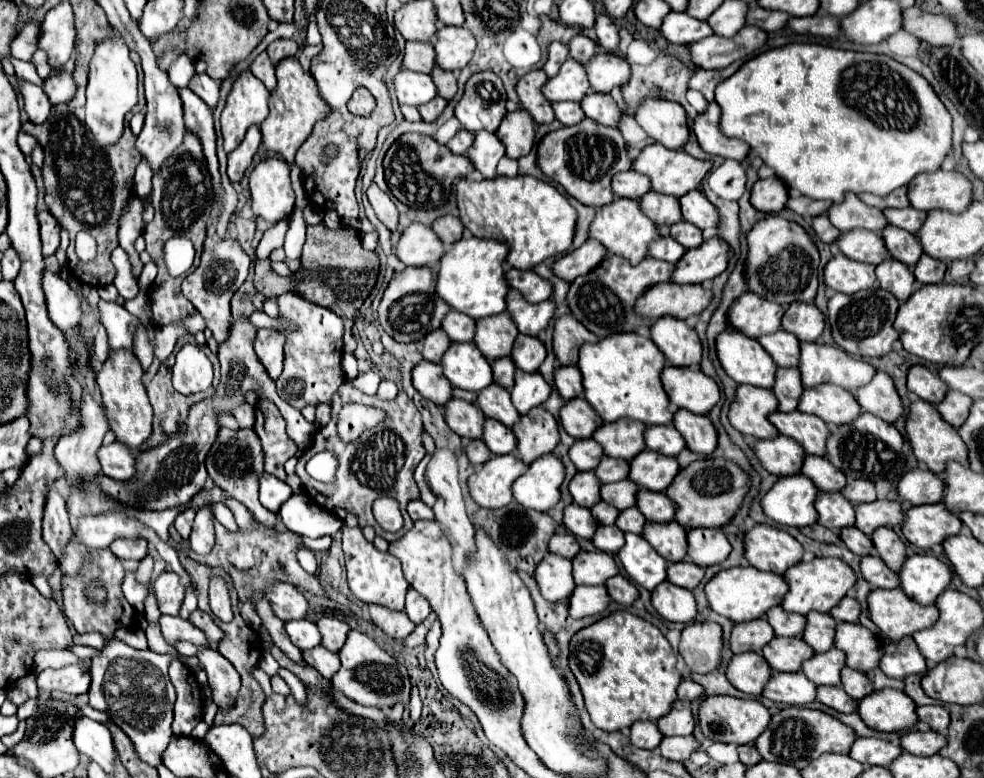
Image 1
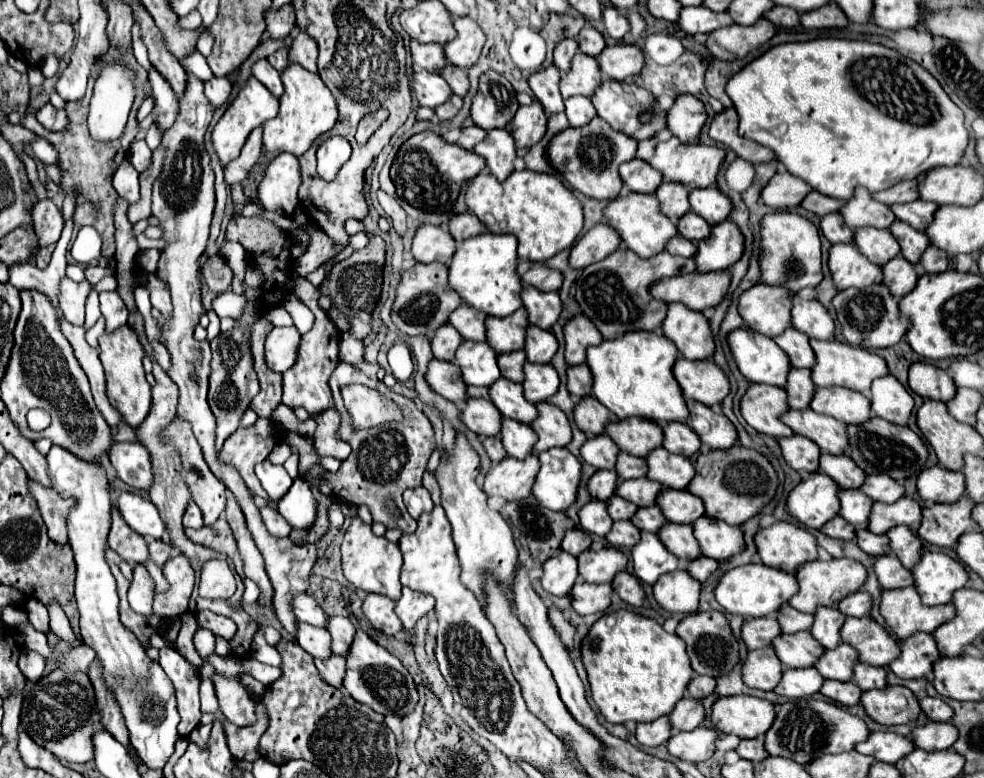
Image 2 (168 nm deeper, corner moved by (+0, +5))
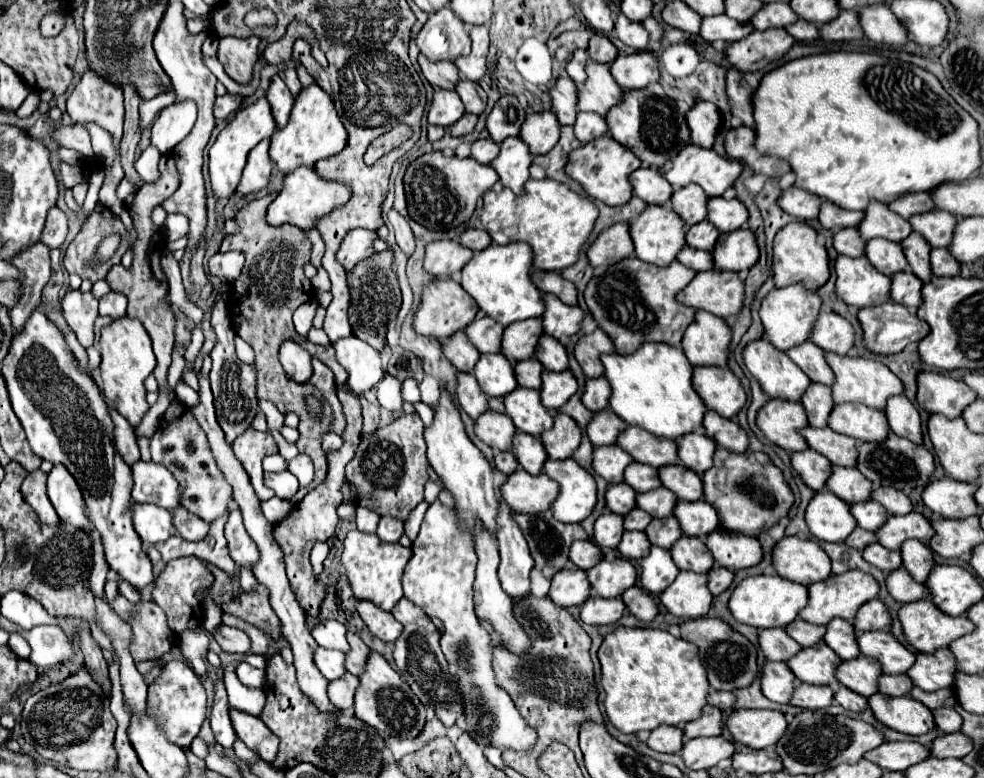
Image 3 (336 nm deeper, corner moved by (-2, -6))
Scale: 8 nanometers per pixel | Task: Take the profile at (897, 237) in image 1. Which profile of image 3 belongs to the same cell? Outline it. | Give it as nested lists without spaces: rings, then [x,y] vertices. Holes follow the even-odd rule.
[[[911,232],[903,242],[903,252],[907,256],[907,262],[913,270],[913,274],[917,278],[921,278],[923,282],[929,282],[931,278],[931,266],[929,266],[929,252],[931,246],[927,244],[927,240],[923,240],[923,236],[919,236],[917,232]]]

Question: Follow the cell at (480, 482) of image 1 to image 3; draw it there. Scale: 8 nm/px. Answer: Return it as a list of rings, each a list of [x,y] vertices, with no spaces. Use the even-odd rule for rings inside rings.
[[[517,468],[513,474],[509,474],[507,482],[501,486],[501,496],[509,508],[523,514],[547,510],[557,494],[559,486],[545,474],[531,476],[529,472],[523,472],[523,468]]]

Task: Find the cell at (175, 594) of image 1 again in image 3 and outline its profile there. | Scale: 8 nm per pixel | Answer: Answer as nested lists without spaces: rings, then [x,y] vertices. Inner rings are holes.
[[[177,558],[177,560],[171,560],[163,572],[159,574],[159,578],[153,582],[151,586],[151,598],[155,604],[159,604],[159,608],[167,614],[167,626],[173,630],[173,632],[183,632],[187,628],[197,628],[201,624],[201,606],[195,598],[195,592],[203,586],[211,586],[213,584],[213,576],[211,572],[207,570],[205,562],[199,560],[199,558]]]

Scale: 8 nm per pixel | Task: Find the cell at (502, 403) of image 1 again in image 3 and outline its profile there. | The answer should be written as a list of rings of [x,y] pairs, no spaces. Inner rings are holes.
[[[517,388],[505,396],[505,414],[513,420],[515,428],[533,436],[549,430],[553,418],[539,400],[539,390]]]

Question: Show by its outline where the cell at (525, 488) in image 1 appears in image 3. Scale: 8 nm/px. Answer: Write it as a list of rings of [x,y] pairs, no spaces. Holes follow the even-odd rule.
[[[573,458],[547,460],[543,472],[559,484],[559,494],[551,504],[551,512],[559,522],[581,522],[597,504],[597,486],[593,476]]]

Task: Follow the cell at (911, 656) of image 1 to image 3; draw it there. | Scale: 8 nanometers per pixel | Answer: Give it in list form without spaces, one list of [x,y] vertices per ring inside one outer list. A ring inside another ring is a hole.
[[[939,648],[931,654],[917,654],[917,660],[913,668],[907,670],[907,676],[911,678],[913,686],[925,692],[935,692],[953,684],[955,670],[955,656],[951,650]]]

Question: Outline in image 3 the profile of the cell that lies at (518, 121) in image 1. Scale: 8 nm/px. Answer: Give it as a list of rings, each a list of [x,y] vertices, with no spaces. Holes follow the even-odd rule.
[[[549,110],[549,112],[537,112],[537,114],[527,114],[519,138],[525,140],[525,144],[529,146],[531,154],[545,154],[549,152],[557,140],[559,140],[559,122],[557,116]]]

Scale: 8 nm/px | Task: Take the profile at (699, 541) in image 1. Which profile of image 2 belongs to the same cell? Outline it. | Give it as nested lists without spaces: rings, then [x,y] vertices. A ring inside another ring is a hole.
[[[701,517],[693,523],[693,527],[695,527],[695,537],[705,557],[725,561],[745,549],[743,531],[739,527],[727,525],[725,521]]]

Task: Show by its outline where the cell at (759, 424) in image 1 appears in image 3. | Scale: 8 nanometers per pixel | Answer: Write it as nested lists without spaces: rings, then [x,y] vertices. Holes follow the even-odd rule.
[[[769,400],[757,412],[757,426],[767,440],[787,452],[799,452],[809,448],[805,438],[799,436],[799,428],[807,426],[805,408],[801,402]]]

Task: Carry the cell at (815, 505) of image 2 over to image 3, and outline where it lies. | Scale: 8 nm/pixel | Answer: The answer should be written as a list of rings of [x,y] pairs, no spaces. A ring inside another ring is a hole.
[[[815,492],[805,510],[805,522],[811,534],[825,542],[843,542],[857,526],[849,506],[831,492]]]

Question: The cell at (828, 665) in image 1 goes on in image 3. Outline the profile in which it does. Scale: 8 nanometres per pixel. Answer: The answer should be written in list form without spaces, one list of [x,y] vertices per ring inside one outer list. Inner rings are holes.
[[[859,654],[853,660],[841,662],[835,670],[835,678],[839,684],[847,686],[849,690],[869,698],[877,692],[877,678],[881,674],[881,666],[875,658],[867,658]]]

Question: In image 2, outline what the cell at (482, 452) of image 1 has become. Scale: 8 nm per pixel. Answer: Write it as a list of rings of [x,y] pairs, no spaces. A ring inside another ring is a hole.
[[[487,437],[487,439],[483,439],[483,445],[485,445],[485,451],[489,453],[493,463],[499,463],[499,461],[503,461],[507,457],[507,451],[505,451],[499,437]]]

